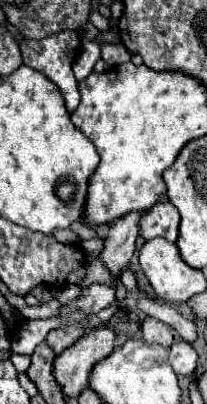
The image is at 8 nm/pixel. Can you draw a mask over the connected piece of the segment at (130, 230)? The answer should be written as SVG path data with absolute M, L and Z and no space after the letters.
M147 210L125 214L125 218L117 218L117 222L113 222L113 226L109 228L105 250L99 258L109 266L113 276L121 274L135 252L135 240L139 236L137 222L141 220L141 214L147 214Z

